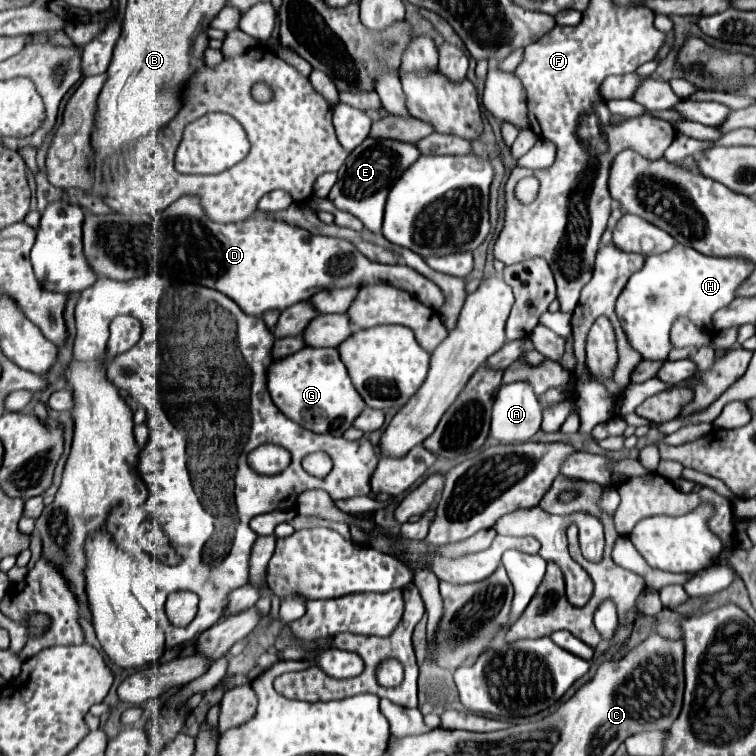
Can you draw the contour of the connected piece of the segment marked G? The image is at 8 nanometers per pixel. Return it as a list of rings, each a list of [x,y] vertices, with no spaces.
[[[306,346],[292,356],[274,360],[272,368],[268,368],[268,390],[274,404],[286,416],[316,434],[342,436],[366,408],[364,400],[352,386],[350,374],[340,360],[338,348]]]

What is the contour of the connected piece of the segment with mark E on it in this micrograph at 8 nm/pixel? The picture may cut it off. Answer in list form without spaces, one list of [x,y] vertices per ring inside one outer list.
[[[368,136],[358,148],[354,148],[346,162],[344,168],[338,172],[338,180],[334,188],[328,194],[328,200],[334,202],[336,208],[354,214],[356,218],[362,220],[362,224],[370,232],[380,232],[382,228],[382,216],[384,216],[384,206],[388,192],[392,184],[398,182],[398,178],[420,158],[420,150],[416,144],[400,142],[400,140],[390,140],[390,138],[372,138]]]

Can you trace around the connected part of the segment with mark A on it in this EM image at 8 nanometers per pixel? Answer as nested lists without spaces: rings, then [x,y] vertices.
[[[524,382],[502,386],[492,412],[490,436],[498,444],[528,442],[542,422],[542,408],[536,394]]]

